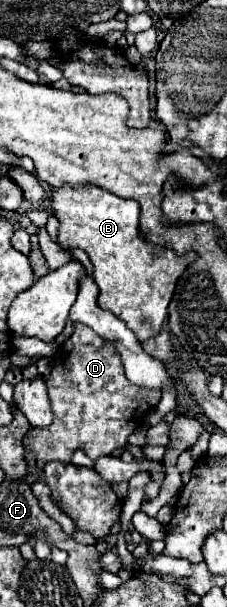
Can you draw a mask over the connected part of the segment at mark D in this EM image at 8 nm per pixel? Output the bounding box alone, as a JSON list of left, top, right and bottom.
[24,323,161,469]

